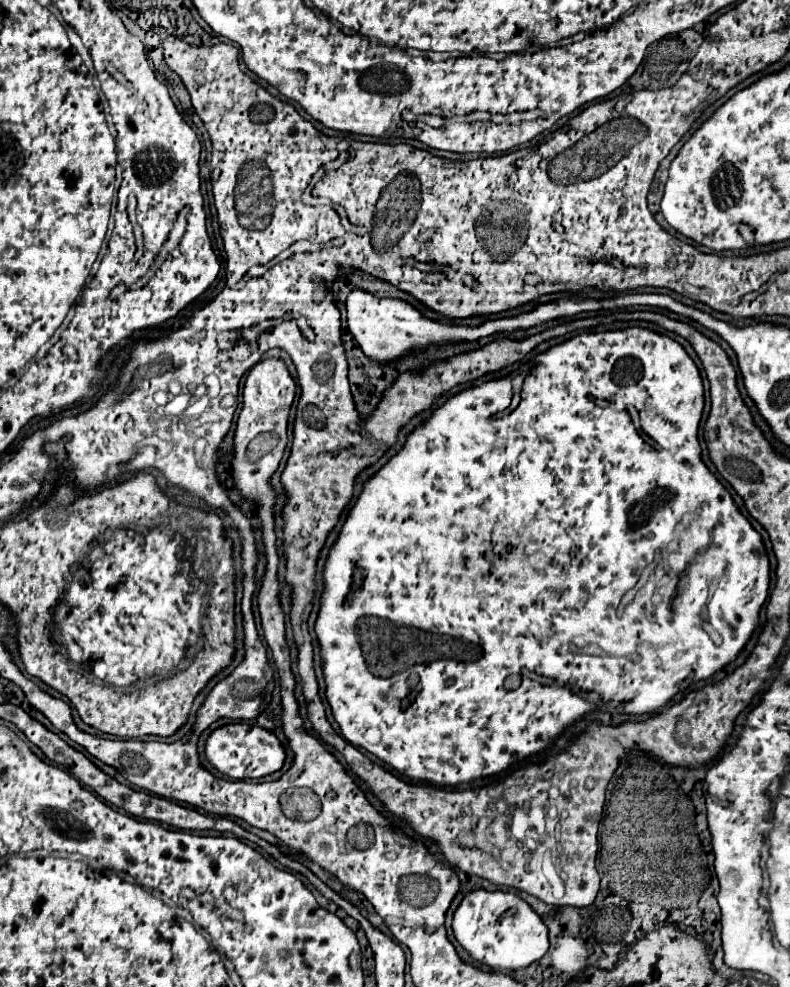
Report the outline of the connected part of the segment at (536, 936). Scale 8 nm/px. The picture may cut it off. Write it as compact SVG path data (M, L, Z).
M474 890L458 906L452 920L454 936L460 946L474 958L492 970L518 970L540 960L548 944L548 928L542 918L514 892L506 890Z

